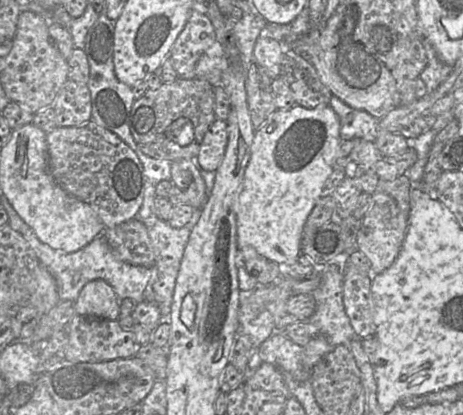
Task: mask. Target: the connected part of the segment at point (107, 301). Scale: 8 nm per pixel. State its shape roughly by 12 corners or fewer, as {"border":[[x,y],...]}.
{"border":[[105,280],[86,283],[79,315],[118,320],[121,301]]}

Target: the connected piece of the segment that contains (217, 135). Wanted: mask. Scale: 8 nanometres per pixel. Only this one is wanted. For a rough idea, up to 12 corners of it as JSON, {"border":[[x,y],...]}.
{"border":[[216,120],[205,134],[195,160],[216,171],[228,141],[227,123]]}

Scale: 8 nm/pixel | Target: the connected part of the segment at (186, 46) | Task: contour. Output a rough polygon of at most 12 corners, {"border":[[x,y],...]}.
{"border":[[205,3],[194,9],[169,52],[178,78],[194,79],[216,42]]}

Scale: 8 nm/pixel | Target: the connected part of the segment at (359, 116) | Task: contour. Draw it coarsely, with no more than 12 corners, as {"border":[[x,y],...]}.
{"border":[[335,96],[329,106],[339,117],[342,141],[375,141],[379,119]]}

